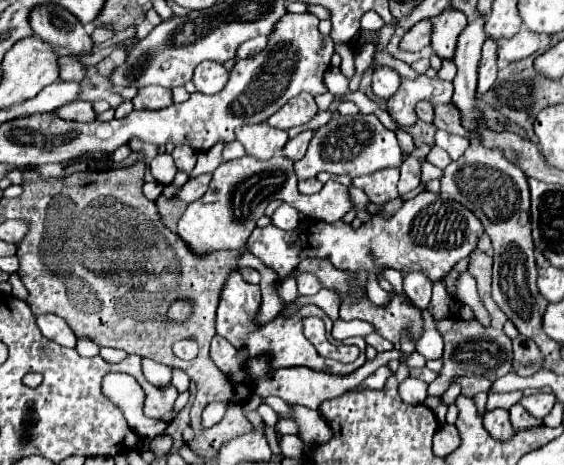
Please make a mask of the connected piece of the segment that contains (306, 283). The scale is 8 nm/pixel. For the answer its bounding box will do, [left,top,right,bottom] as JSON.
[295,271,321,295]

